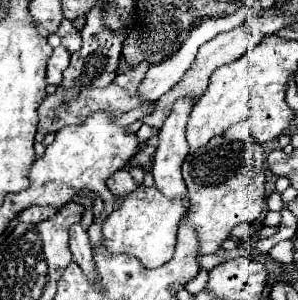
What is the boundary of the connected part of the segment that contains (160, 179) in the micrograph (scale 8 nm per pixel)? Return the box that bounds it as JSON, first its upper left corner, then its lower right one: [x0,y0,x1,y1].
[153,95,195,197]

